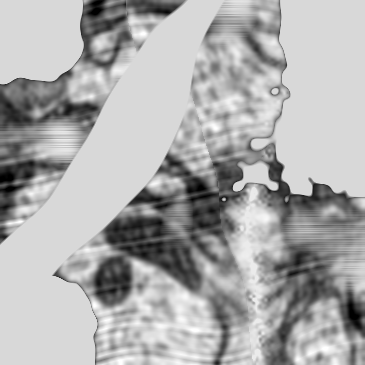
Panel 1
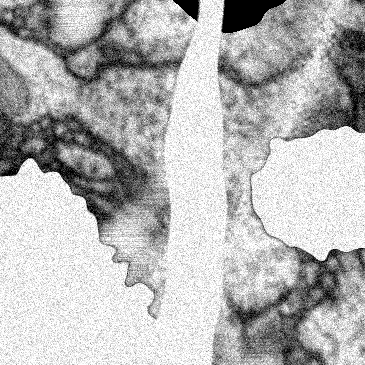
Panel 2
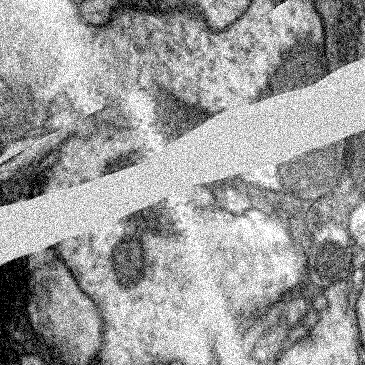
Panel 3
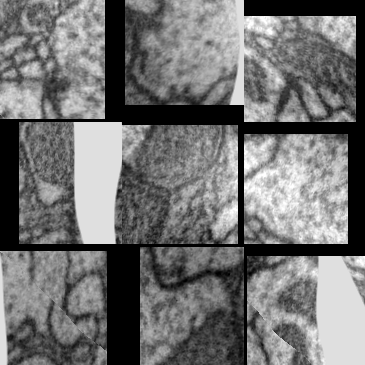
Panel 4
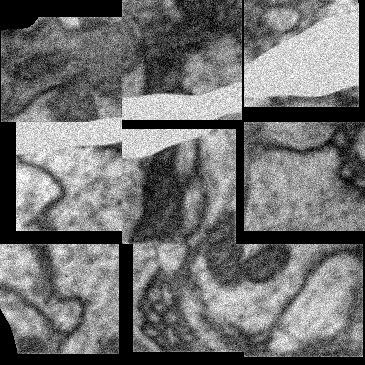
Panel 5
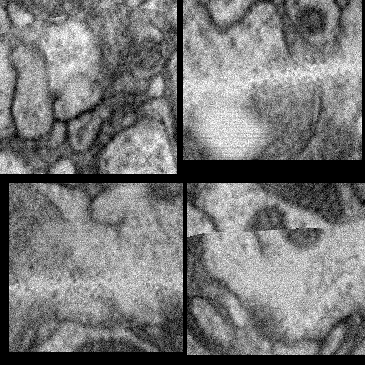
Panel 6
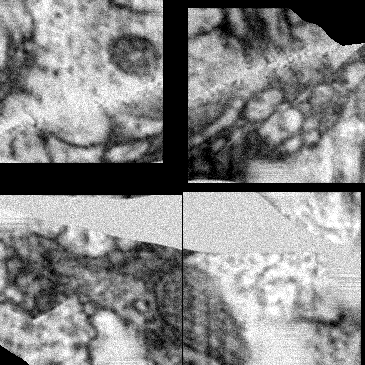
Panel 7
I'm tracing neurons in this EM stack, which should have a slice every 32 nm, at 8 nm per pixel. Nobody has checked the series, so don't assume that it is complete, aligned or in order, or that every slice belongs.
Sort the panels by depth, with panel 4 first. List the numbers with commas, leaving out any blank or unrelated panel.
4, 7, 6, 1, 5, 3, 2

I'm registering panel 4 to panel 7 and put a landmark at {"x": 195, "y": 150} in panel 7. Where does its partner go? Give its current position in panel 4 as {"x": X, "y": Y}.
{"x": 275, "y": 60}

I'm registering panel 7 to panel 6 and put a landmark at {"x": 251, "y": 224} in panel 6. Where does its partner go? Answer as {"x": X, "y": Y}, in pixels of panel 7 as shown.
{"x": 147, "y": 45}

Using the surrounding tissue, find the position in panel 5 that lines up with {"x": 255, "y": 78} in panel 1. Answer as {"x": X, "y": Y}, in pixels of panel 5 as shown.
{"x": 84, "y": 199}

